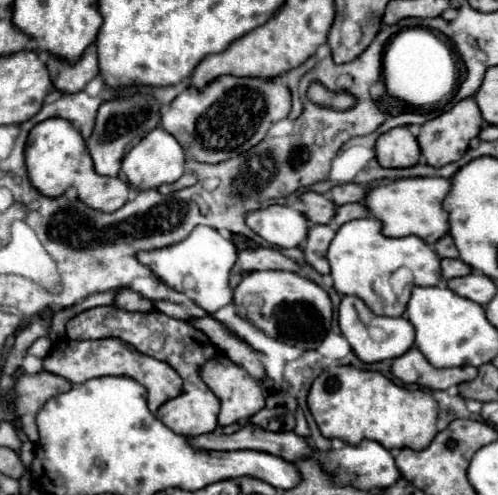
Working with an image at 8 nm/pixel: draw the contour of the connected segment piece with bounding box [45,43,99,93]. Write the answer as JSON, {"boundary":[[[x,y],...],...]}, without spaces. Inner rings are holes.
{"boundary":[[[95,43],[85,49],[81,59],[77,63],[69,63],[65,59],[59,59],[55,55],[49,55],[45,59],[47,69],[51,73],[51,79],[55,87],[63,93],[77,93],[85,89],[85,85],[99,75],[99,63],[97,63],[97,47]]]}

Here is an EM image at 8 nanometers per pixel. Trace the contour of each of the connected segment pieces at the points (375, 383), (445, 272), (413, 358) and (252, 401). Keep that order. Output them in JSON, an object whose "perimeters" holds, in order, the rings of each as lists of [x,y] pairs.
{"perimeters":[[[[331,367],[315,379],[307,403],[323,437],[339,437],[349,445],[359,445],[363,439],[371,439],[385,449],[409,447],[419,451],[437,435],[437,401],[425,391],[409,391],[395,385],[379,371]]],[[[443,259],[441,261],[441,277],[443,279],[453,279],[453,277],[463,277],[469,275],[471,267],[467,267],[461,259]]],[[[411,347],[405,355],[393,361],[391,373],[403,383],[417,383],[427,389],[449,389],[451,385],[475,379],[477,369],[471,365],[455,369],[437,369],[423,357],[417,347]]],[[[223,353],[205,361],[199,369],[199,375],[221,401],[221,411],[217,415],[219,417],[217,421],[221,427],[237,423],[237,421],[247,421],[249,417],[253,417],[257,411],[261,411],[265,407],[265,391],[261,389],[261,385],[255,379],[251,379],[247,375],[247,371],[243,371],[243,367],[231,363]]]]}

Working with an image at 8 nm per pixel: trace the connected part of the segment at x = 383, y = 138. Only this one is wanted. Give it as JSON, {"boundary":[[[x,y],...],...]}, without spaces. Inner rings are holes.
{"boundary":[[[395,127],[379,135],[375,153],[383,167],[413,167],[421,159],[419,143],[407,127]]]}

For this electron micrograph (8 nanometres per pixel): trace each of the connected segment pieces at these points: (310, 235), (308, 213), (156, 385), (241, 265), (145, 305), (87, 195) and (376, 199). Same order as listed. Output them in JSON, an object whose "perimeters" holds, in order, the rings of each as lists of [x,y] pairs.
{"perimeters":[[[[311,225],[307,231],[305,247],[301,245],[305,261],[321,275],[329,273],[329,263],[325,259],[325,253],[333,237],[335,237],[335,229],[331,225]]],[[[307,191],[303,193],[301,197],[301,203],[303,203],[303,215],[311,221],[311,223],[329,223],[335,215],[335,205],[329,197],[325,195],[319,195],[319,193],[313,193],[313,191]]],[[[63,339],[59,341],[51,353],[43,359],[43,369],[67,379],[69,383],[85,383],[91,377],[103,377],[103,375],[125,375],[133,377],[137,383],[141,383],[147,389],[147,403],[149,409],[155,413],[167,399],[173,399],[181,393],[181,377],[179,373],[153,357],[147,357],[139,351],[135,351],[129,343],[123,343],[121,339],[85,339],[85,341],[71,341]]],[[[245,249],[237,253],[237,263],[233,267],[233,273],[243,273],[243,271],[255,271],[255,269],[283,269],[283,271],[297,271],[297,263],[291,261],[289,257],[281,255],[277,249]]],[[[123,287],[123,289],[119,289],[119,291],[115,293],[113,305],[115,305],[117,309],[129,311],[129,313],[133,313],[133,311],[139,311],[139,313],[155,311],[155,305],[153,305],[147,297],[139,295],[137,291],[133,291],[133,289],[129,289],[129,287]]],[[[53,117],[37,123],[27,139],[27,149],[25,149],[25,161],[27,161],[27,171],[33,187],[37,187],[43,195],[61,195],[67,191],[67,187],[77,187],[79,199],[87,203],[89,207],[95,207],[99,211],[117,211],[123,207],[129,199],[129,183],[123,181],[121,177],[105,177],[99,175],[93,167],[93,159],[87,151],[85,139],[79,129],[73,127],[71,121]]],[[[405,177],[393,183],[375,185],[367,191],[363,203],[367,211],[383,223],[385,237],[415,235],[427,245],[447,235],[447,215],[443,215],[443,195],[449,191],[449,181],[443,177]]]]}

